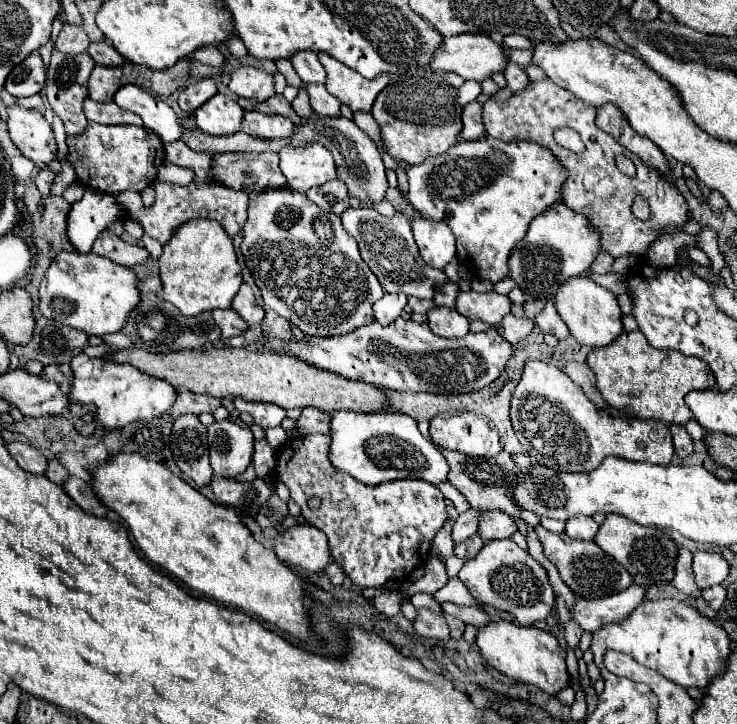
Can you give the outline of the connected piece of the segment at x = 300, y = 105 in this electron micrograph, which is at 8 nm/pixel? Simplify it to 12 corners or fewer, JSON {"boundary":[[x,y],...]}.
{"boundary":[[299,88],[293,108],[305,120],[313,116],[309,94]]}

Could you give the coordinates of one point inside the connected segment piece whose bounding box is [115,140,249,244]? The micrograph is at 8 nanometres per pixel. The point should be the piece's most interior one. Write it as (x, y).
(174, 205)

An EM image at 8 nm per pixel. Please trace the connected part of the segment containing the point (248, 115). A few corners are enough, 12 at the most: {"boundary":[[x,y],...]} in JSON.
{"boundary":[[245,112],[241,130],[265,140],[291,138],[285,116]]}

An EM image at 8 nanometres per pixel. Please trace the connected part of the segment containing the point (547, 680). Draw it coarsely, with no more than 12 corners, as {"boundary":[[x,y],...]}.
{"boundary":[[499,620],[477,632],[491,668],[551,696],[571,684],[551,632]]}

